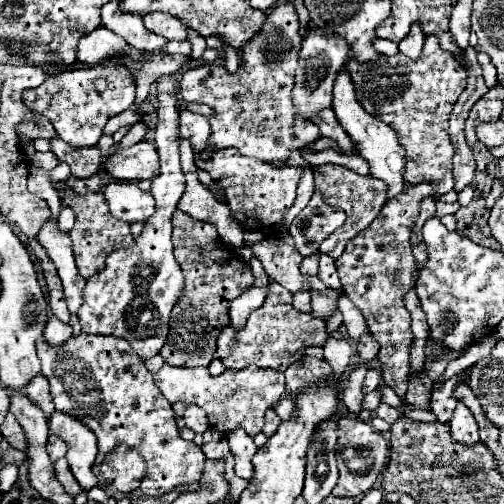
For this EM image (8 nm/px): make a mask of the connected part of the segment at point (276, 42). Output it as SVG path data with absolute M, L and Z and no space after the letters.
M290 1L278 3L272 9L272 13L268 15L262 31L246 45L244 65L238 69L238 73L230 75L226 71L226 67L220 67L220 65L202 65L202 67L190 69L182 75L180 97L184 101L206 103L216 111L216 115L210 119L212 135L210 135L208 151L226 149L226 147L236 145L236 149L244 157L262 159L272 165L284 165L288 159L288 153L292 149L302 149L306 143L320 137L320 129L312 121L304 121L304 117L296 117L296 109L292 105L292 85L294 85L294 73L296 73L298 53L300 53L300 45L302 45L302 37L300 37L298 29L300 29L300 23L298 23L294 5Z

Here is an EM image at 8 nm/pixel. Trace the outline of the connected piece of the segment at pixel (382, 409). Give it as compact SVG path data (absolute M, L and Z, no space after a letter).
M380 403L380 407L378 407L378 411L376 411L376 415L380 417L380 419L384 419L384 421L388 421L388 423L394 423L396 419L400 419L400 413L394 409L394 407L390 407L390 405L386 405L386 403Z

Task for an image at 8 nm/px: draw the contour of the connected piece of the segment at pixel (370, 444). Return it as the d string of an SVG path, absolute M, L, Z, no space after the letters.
M344 415L338 419L338 427L342 427L340 435L338 435L338 443L336 443L336 459L338 459L340 479L338 479L338 485L334 487L332 495L360 499L376 485L380 473L386 469L388 443L382 433L376 433L370 423L364 423L358 417Z

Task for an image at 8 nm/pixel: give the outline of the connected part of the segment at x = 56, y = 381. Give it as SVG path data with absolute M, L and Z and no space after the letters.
M82 333L78 337L70 337L64 345L58 345L58 347L48 345L44 341L44 337L40 337L40 341L36 341L36 349L38 349L38 357L42 359L42 375L50 381L50 393L52 393L56 411L76 417L88 429L92 427L92 431L98 439L98 453L93 465L93 472L100 478L100 467L102 467L106 455L112 453L114 447L118 447L120 443L124 443L130 449L138 449L140 455L144 457L144 461L146 459L148 471L146 471L146 477L145 475L144 479L142 477L140 487L128 495L112 493L114 499L160 497L160 495L172 491L180 483L192 483L202 477L204 461L206 461L204 451L196 443L184 441L178 435L172 405L160 393L160 389L156 387L156 383L152 379L152 373L146 369L144 361L140 361L140 357L136 357L136 353L128 345L128 341L118 339L118 337L98 337L98 335Z

